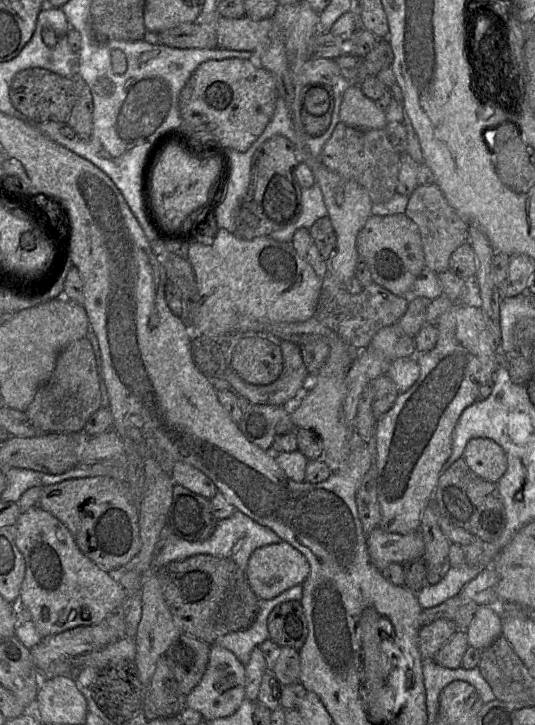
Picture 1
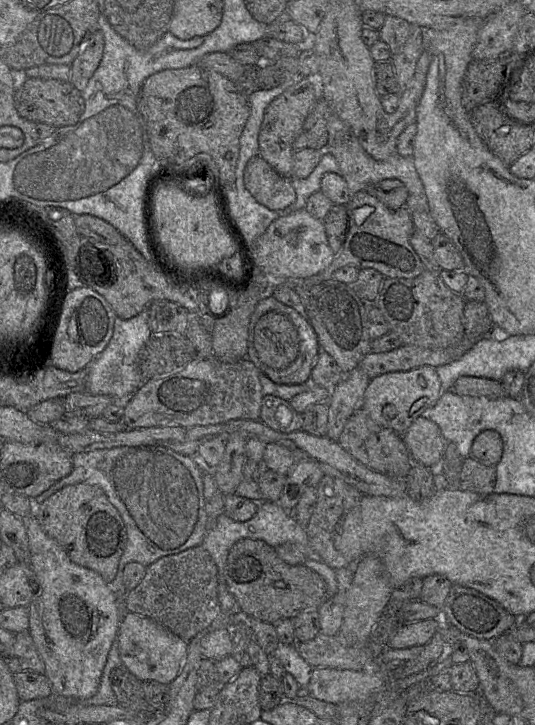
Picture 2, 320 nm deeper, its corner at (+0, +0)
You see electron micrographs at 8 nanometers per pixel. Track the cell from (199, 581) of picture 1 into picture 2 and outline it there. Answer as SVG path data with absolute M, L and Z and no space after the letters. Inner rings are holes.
M243 539L231 547L223 569L223 581L234 596L240 612L253 619L272 624L284 618L292 618L303 610L318 609L328 599L327 584L318 573L303 564L286 563L278 556L274 547L262 540Z

